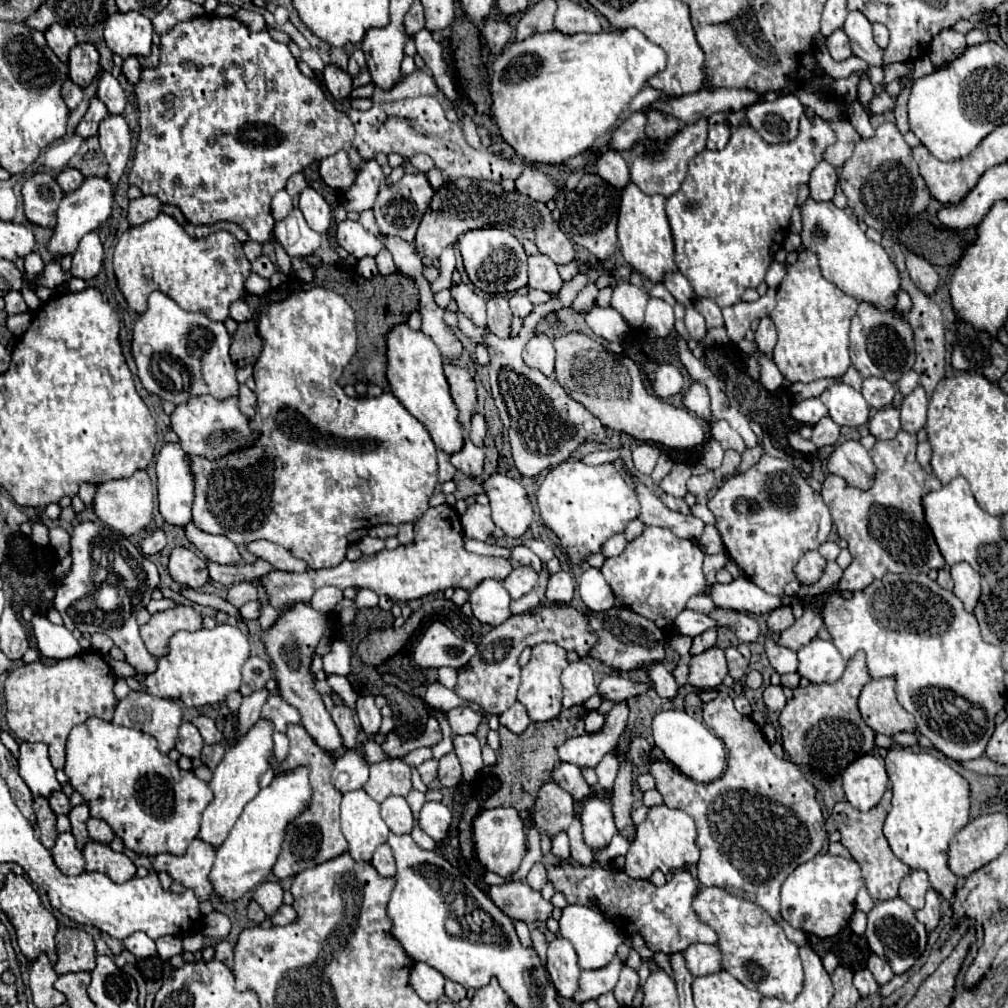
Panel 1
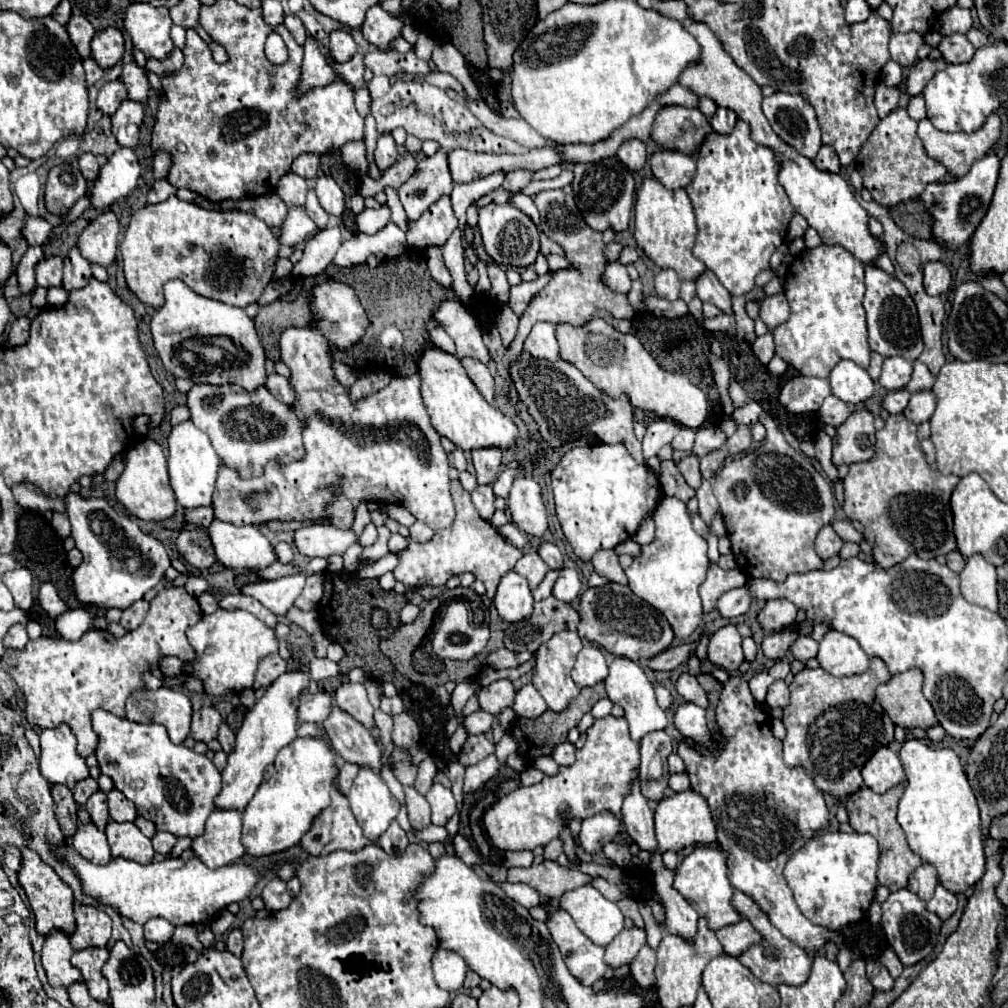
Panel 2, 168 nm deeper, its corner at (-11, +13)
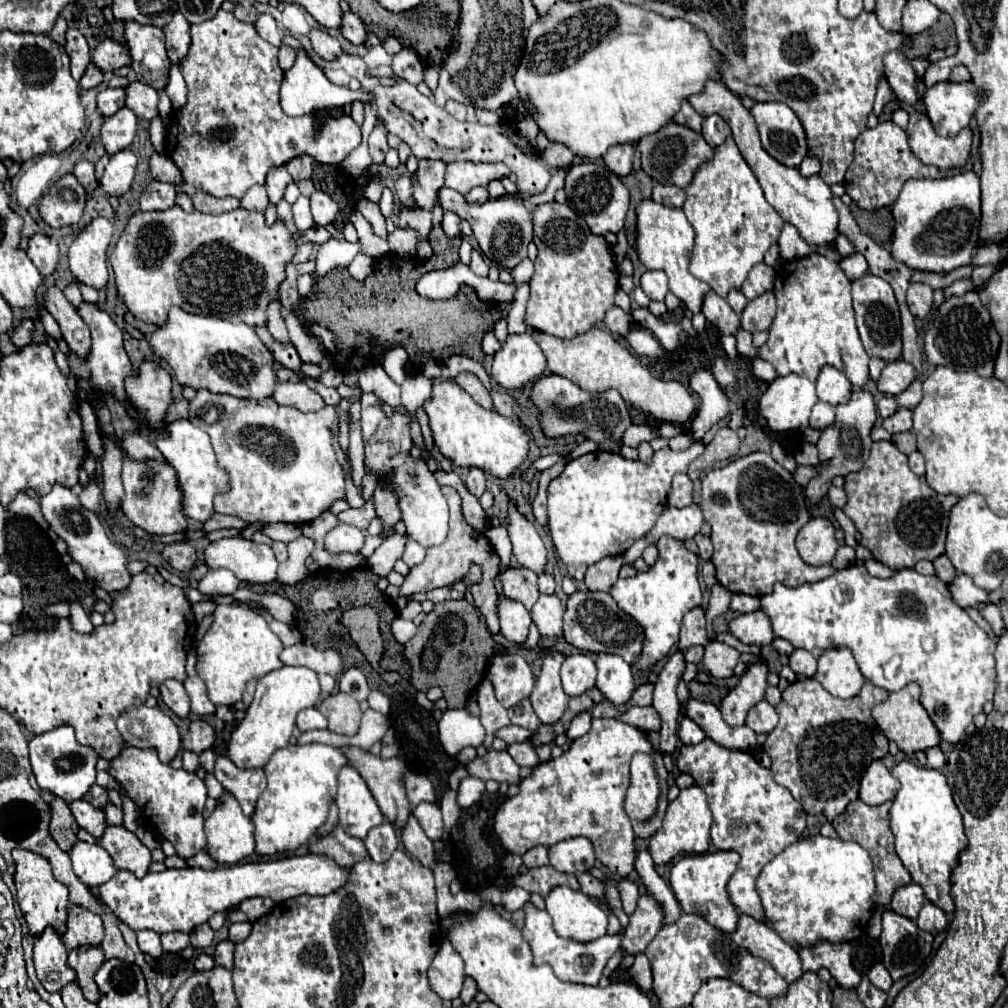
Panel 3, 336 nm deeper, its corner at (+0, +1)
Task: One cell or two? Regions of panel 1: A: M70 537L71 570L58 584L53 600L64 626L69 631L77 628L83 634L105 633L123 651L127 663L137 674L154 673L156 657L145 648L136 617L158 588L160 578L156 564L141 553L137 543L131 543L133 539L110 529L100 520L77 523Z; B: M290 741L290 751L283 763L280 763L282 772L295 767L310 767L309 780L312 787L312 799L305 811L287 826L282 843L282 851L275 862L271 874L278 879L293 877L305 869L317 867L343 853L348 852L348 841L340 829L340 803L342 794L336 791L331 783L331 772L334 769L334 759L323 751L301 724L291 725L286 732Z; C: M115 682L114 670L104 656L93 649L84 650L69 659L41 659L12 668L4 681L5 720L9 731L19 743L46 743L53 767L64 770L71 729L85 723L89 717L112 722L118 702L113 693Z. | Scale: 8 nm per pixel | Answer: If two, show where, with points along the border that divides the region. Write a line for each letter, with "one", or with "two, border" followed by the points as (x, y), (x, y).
A: one
B: one
C: one

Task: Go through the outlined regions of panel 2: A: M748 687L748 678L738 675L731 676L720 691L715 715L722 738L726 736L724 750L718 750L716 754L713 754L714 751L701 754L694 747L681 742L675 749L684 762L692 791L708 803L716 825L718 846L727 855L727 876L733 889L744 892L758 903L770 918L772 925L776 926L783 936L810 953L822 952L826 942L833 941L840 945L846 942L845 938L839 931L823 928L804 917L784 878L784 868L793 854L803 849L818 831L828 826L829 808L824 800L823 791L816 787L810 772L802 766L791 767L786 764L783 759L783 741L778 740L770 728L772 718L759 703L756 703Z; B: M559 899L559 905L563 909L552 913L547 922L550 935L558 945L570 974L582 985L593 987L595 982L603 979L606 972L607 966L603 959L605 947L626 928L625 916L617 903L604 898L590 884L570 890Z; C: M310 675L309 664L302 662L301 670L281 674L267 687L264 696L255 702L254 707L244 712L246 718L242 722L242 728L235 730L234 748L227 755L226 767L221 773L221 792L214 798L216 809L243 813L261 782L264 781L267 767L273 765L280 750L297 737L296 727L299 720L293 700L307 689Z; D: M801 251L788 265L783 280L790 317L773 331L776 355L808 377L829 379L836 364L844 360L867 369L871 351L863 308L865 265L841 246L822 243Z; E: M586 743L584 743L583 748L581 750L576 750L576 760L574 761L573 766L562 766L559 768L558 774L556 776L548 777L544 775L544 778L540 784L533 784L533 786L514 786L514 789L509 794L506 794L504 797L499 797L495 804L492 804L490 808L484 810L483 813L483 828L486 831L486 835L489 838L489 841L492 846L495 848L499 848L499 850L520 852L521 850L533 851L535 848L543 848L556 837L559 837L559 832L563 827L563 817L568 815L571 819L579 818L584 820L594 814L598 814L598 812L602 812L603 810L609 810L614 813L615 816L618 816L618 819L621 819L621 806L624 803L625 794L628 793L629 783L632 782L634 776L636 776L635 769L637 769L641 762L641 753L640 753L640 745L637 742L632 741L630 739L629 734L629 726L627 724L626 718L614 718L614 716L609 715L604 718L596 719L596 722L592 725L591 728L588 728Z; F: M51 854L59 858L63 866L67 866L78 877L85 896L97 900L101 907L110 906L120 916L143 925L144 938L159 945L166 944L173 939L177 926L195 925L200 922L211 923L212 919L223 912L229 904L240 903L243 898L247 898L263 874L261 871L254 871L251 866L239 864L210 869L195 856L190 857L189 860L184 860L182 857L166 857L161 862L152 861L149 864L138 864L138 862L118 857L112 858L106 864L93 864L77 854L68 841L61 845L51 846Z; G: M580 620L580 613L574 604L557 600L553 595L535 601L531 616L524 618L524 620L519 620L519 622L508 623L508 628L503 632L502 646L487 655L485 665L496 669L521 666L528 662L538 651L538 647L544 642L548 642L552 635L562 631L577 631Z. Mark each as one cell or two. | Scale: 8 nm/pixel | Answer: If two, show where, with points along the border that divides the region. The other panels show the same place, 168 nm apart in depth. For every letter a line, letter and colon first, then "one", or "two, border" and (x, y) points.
A: one
B: two, border (563, 908), (584, 934), (596, 944), (604, 947)
C: one
D: one
E: one
F: two, border (142, 924), (151, 917), (163, 917), (174, 927)
G: two, border (502, 647), (512, 651), (526, 650), (534, 653)

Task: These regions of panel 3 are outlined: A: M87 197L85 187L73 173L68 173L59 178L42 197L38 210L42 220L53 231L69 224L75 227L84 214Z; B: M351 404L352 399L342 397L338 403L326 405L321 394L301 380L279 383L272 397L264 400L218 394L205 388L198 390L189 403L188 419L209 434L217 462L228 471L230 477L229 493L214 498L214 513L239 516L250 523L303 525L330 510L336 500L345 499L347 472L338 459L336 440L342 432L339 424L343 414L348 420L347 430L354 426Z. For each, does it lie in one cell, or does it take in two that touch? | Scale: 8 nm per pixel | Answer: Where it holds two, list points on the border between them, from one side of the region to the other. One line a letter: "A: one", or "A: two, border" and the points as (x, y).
A: one
B: two, border (271, 397), (278, 403), (296, 407), (301, 411), (316, 410), (325, 405)

